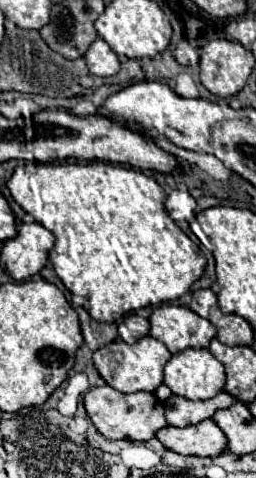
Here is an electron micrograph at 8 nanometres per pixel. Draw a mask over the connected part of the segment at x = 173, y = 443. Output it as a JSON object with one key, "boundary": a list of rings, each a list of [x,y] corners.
{"boundary":[[[206,419],[198,425],[190,425],[184,429],[168,425],[156,433],[156,439],[174,453],[198,457],[216,457],[224,453],[228,445],[226,435],[212,419]]]}

